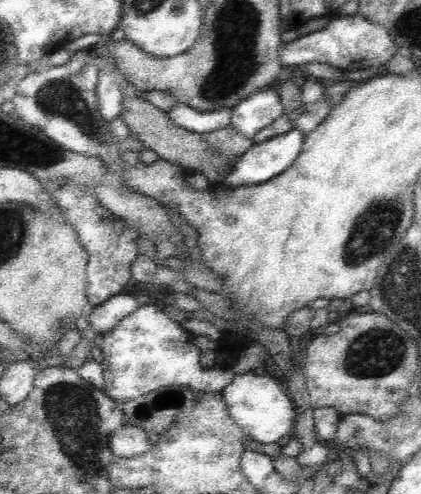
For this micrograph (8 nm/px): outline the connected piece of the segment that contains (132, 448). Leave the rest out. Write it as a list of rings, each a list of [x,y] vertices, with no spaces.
[[[125,422],[110,435],[109,446],[116,457],[134,457],[148,451],[154,439],[142,427]]]

